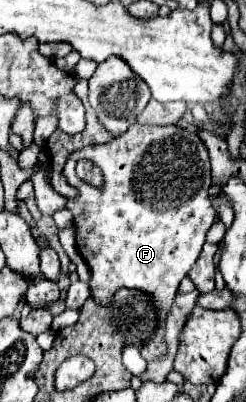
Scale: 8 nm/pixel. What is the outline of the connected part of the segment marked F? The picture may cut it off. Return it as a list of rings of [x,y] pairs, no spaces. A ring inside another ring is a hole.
[[[133,123],[121,137],[115,137],[109,145],[89,145],[89,149],[81,149],[81,151],[77,151],[77,153],[71,153],[69,159],[67,159],[67,165],[65,165],[65,171],[63,171],[63,173],[65,173],[67,181],[69,181],[69,185],[73,185],[73,187],[79,191],[79,195],[77,195],[75,199],[67,199],[67,209],[69,209],[71,215],[73,215],[73,229],[75,229],[75,241],[77,241],[79,255],[87,261],[87,265],[89,265],[89,269],[91,269],[91,281],[89,281],[89,285],[91,285],[91,297],[93,297],[93,301],[99,303],[99,305],[109,305],[109,303],[113,303],[113,293],[115,293],[119,287],[137,289],[137,291],[149,295],[149,299],[151,299],[153,305],[155,305],[155,315],[157,315],[159,325],[157,325],[157,329],[153,331],[153,335],[147,337],[147,341],[143,343],[143,347],[141,347],[141,357],[143,357],[145,361],[153,361],[153,359],[163,357],[163,355],[167,353],[167,345],[165,345],[165,317],[167,317],[169,307],[171,307],[171,303],[173,303],[173,299],[175,299],[175,295],[177,295],[177,287],[179,287],[181,279],[189,273],[189,269],[191,269],[193,263],[197,261],[197,257],[199,257],[199,253],[201,253],[201,247],[203,247],[203,243],[205,243],[205,235],[207,235],[211,223],[215,221],[215,211],[213,211],[213,207],[211,207],[211,203],[209,203],[209,197],[207,197],[207,189],[209,189],[209,185],[211,185],[211,165],[209,165],[209,155],[207,155],[207,149],[205,149],[203,141],[197,137],[197,133],[191,133],[191,131],[181,129],[181,127],[173,127],[173,125],[169,125],[169,127],[149,127],[149,125],[137,125],[137,123]],[[79,159],[93,161],[93,163],[103,171],[103,177],[105,177],[105,189],[103,189],[103,191],[93,189],[91,185],[79,181],[79,177],[77,177],[77,173],[75,173],[75,165],[77,165]]]

